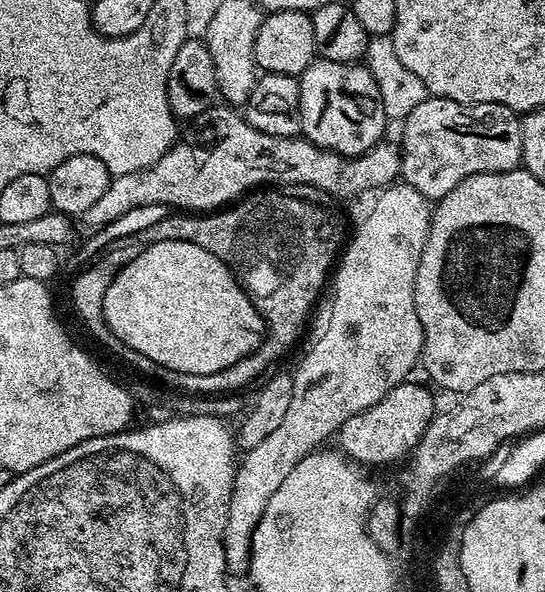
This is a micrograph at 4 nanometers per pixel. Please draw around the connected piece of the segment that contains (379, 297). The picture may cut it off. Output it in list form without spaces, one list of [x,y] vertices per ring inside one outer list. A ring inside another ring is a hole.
[[[398,182],[385,187],[377,197],[379,198],[376,204],[373,206],[370,214],[361,222],[353,238],[351,235],[347,239],[346,245],[343,247],[342,253],[335,263],[334,273],[330,278],[330,289],[323,295],[319,305],[315,307],[314,317],[310,322],[312,343],[309,344],[308,351],[304,354],[304,359],[297,364],[296,370],[294,369],[294,396],[290,400],[290,408],[286,408],[286,416],[282,416],[282,424],[278,424],[278,428],[274,428],[274,432],[270,432],[270,436],[266,436],[266,440],[262,440],[262,444],[258,444],[253,450],[247,451],[243,455],[244,459],[238,462],[236,466],[236,475],[232,481],[232,495],[228,501],[228,508],[224,515],[224,565],[229,575],[247,575],[249,573],[252,564],[252,537],[254,536],[254,528],[258,524],[258,520],[262,520],[262,512],[266,512],[266,504],[270,504],[270,496],[274,496],[274,492],[278,492],[278,488],[282,485],[282,480],[286,480],[286,476],[290,476],[290,472],[296,467],[296,463],[301,458],[305,458],[308,454],[313,453],[318,447],[321,447],[318,445],[323,442],[324,438],[330,437],[331,434],[333,437],[339,431],[340,426],[346,424],[346,420],[350,420],[350,416],[354,416],[358,412],[362,412],[366,408],[378,404],[378,400],[385,398],[392,389],[401,385],[407,379],[404,377],[411,372],[412,365],[415,362],[417,365],[421,361],[424,353],[424,333],[422,332],[422,324],[418,320],[416,305],[414,304],[414,284],[418,276],[418,260],[422,260],[422,248],[429,236],[432,208],[429,199],[424,198],[413,186],[405,182]]]

